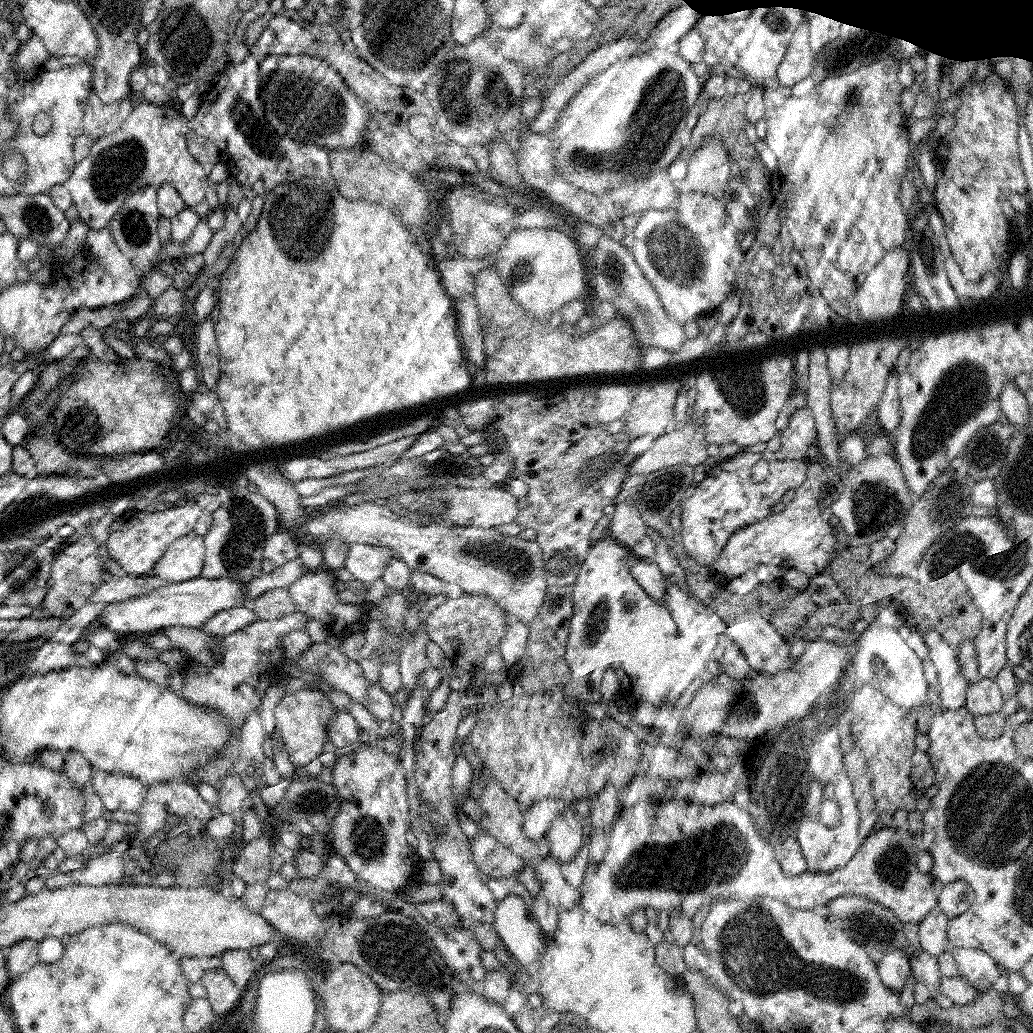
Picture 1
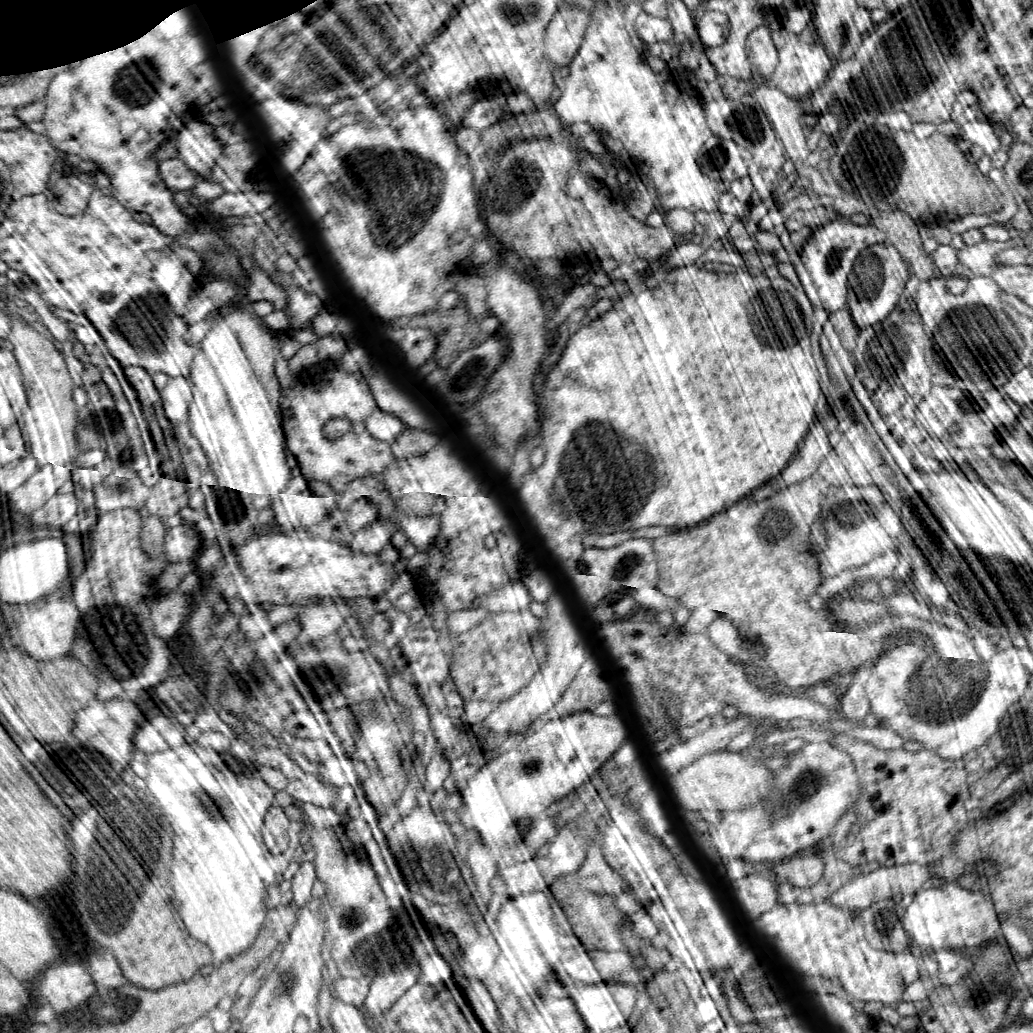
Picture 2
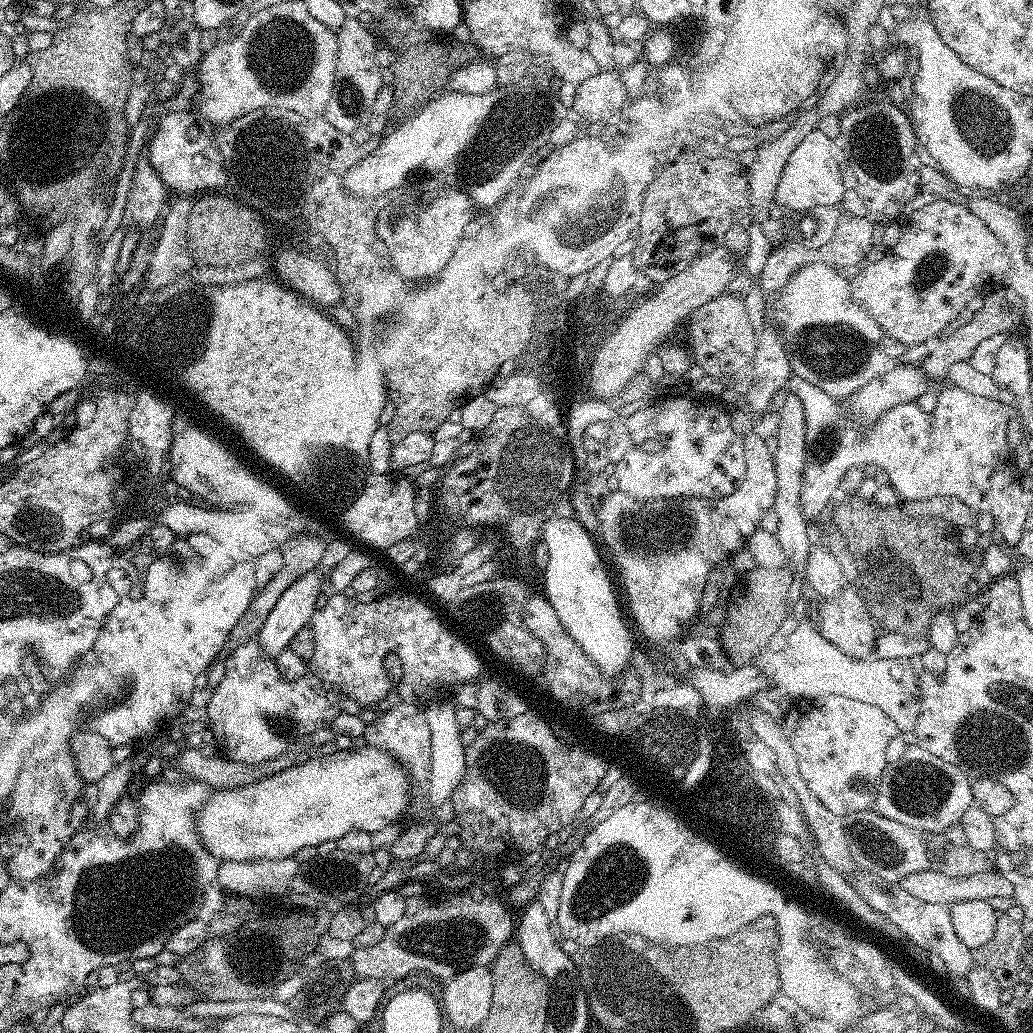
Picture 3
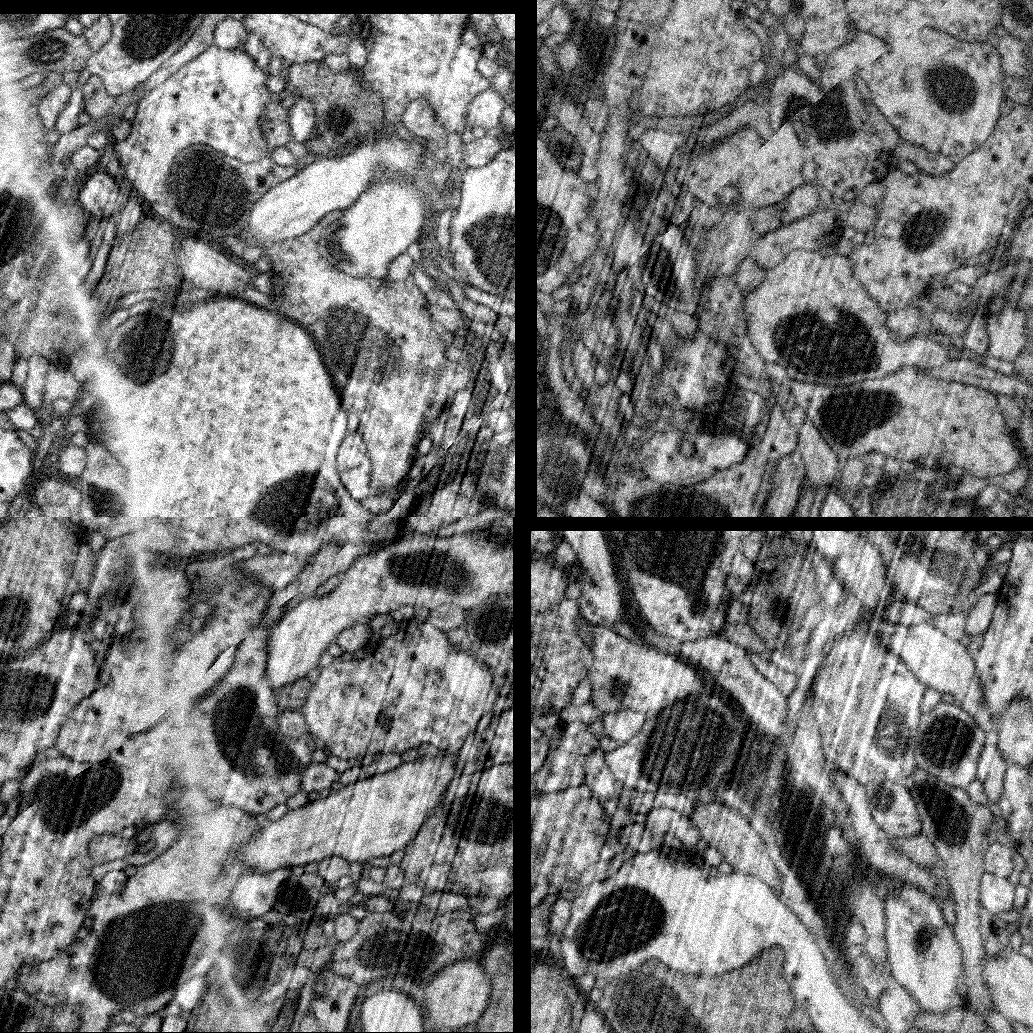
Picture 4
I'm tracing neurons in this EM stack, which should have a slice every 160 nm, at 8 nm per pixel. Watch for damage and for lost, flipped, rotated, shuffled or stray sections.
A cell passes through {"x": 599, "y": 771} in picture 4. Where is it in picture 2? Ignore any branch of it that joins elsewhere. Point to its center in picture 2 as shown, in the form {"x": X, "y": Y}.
{"x": 340, "y": 772}

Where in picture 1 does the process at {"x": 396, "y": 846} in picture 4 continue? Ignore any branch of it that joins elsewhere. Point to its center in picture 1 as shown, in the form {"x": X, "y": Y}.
{"x": 110, "y": 718}

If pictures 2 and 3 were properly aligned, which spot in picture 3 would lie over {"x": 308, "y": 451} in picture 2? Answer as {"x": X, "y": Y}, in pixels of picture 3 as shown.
{"x": 297, "y": 741}

